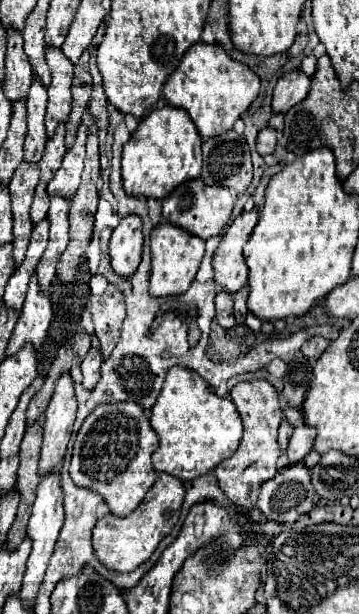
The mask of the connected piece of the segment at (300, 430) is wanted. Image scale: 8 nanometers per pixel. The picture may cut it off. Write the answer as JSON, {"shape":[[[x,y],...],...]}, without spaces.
{"shape":[[[300,424],[300,426],[294,428],[294,434],[292,434],[292,438],[290,438],[288,452],[286,452],[290,464],[304,460],[304,456],[306,456],[306,454],[312,450],[312,446],[314,446],[314,438],[316,438],[316,430],[310,428],[308,424]]]}

